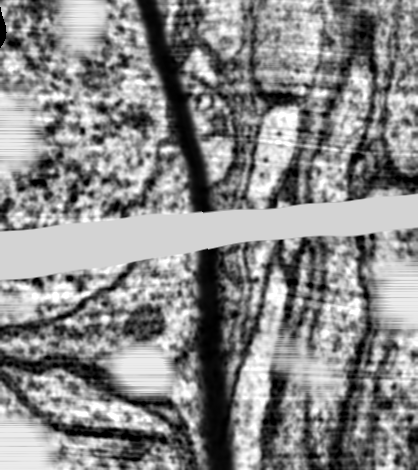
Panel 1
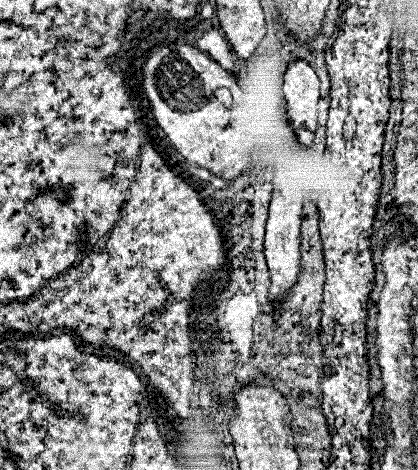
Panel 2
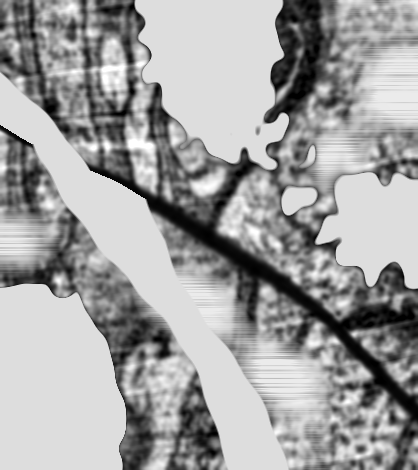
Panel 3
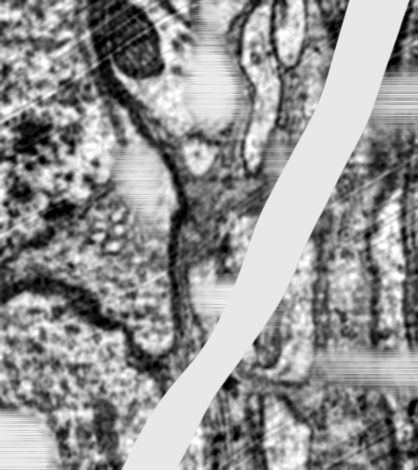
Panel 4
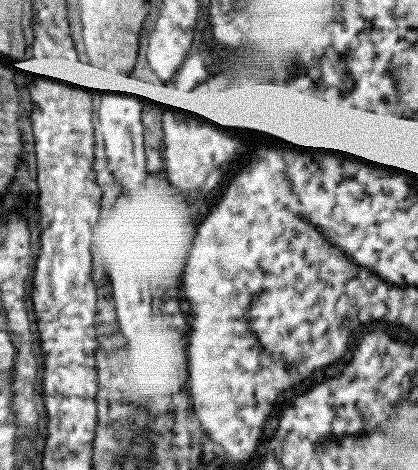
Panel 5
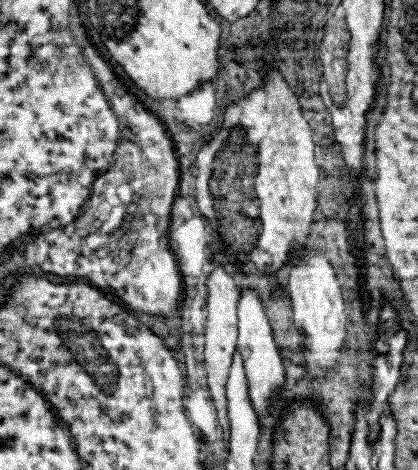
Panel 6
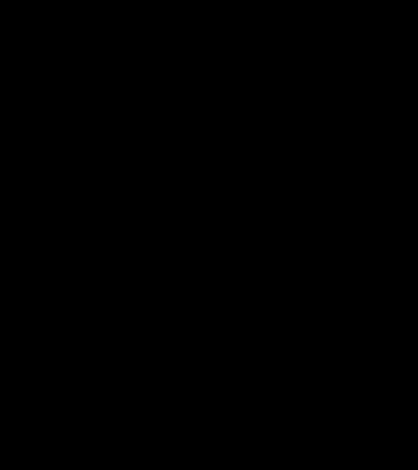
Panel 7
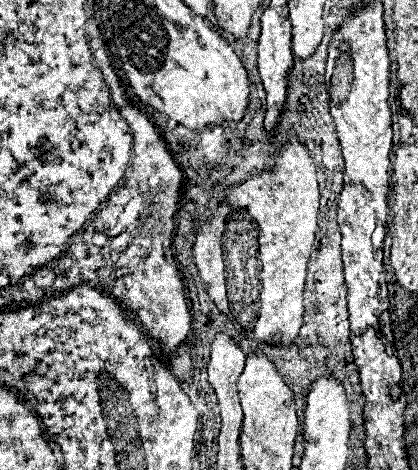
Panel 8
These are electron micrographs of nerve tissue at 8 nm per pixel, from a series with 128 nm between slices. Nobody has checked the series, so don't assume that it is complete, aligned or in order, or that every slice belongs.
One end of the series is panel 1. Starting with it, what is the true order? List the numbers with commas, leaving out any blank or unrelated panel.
1, 5, 2, 3, 4, 8, 6

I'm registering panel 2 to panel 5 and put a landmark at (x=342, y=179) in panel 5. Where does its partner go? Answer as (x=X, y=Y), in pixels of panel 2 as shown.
(x=79, y=188)

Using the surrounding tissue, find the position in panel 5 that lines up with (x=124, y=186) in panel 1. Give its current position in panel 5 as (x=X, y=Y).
(x=319, y=202)

